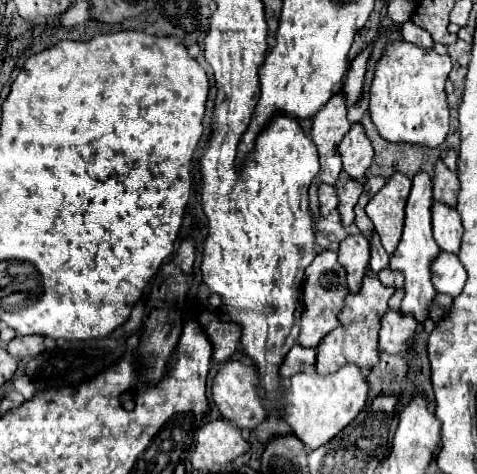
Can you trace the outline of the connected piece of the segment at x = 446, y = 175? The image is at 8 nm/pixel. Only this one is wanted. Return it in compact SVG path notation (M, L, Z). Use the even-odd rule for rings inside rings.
M443 160L435 162L435 174L433 174L433 198L441 202L455 204L459 194L459 178L457 172L449 170Z

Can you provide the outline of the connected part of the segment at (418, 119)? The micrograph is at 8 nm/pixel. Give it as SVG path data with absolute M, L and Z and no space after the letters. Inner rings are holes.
M389 42L375 64L375 78L369 90L369 112L379 134L389 142L407 142L421 146L441 146L449 132L449 104L445 82L451 72L451 58L437 54L433 48L421 48L411 42Z

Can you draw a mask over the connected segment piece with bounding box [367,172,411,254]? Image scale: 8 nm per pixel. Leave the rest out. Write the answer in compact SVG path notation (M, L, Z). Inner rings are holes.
M395 172L367 204L367 216L373 220L375 230L387 254L393 254L401 240L405 204L409 192L411 192L411 180L405 174Z

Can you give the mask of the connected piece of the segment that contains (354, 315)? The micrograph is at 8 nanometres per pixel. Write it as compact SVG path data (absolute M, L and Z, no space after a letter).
M371 270L367 272L367 276L363 276L359 292L357 294L349 292L343 302L343 308L339 312L339 326L333 332L329 332L317 346L317 372L333 374L345 362L359 362L363 370L371 370L379 362L377 350L379 324L383 314L387 312L387 300L393 296L393 292L395 288L381 284L377 274L373 274Z

